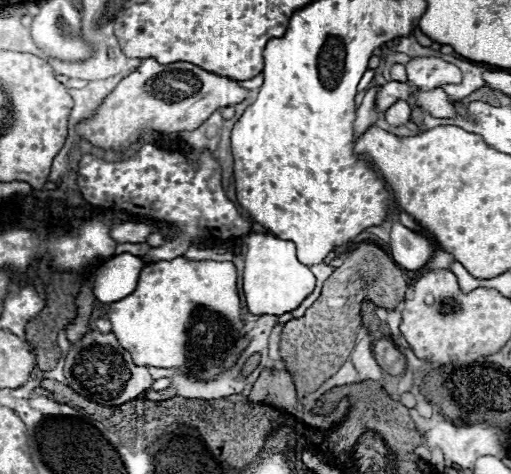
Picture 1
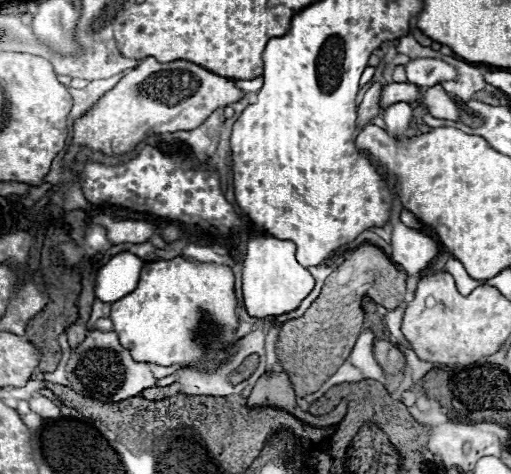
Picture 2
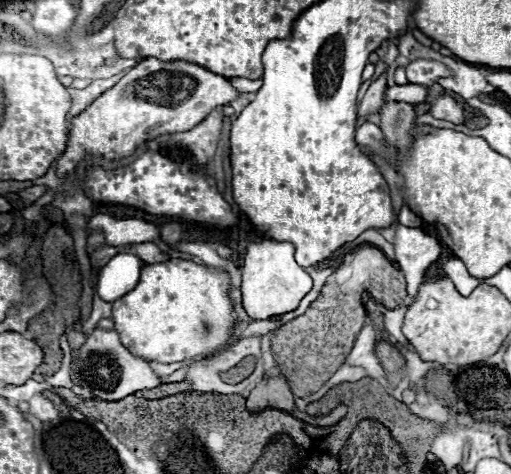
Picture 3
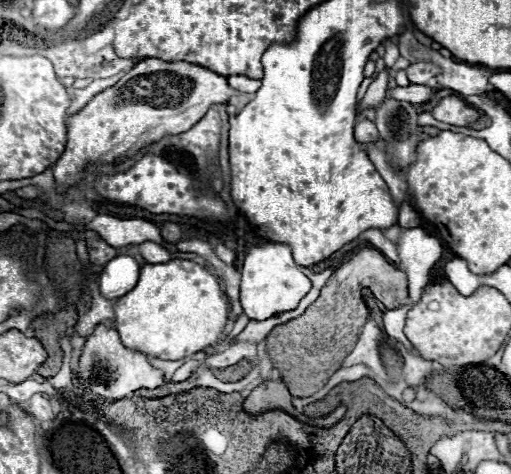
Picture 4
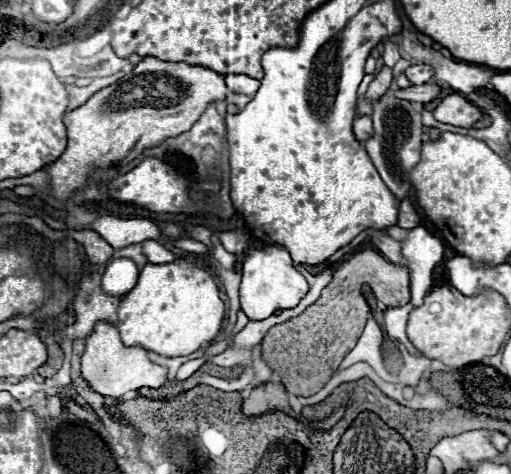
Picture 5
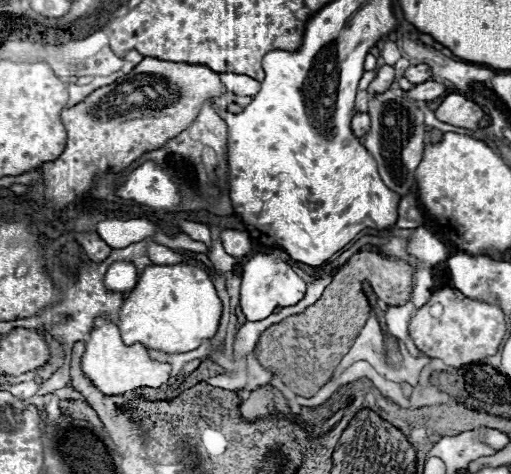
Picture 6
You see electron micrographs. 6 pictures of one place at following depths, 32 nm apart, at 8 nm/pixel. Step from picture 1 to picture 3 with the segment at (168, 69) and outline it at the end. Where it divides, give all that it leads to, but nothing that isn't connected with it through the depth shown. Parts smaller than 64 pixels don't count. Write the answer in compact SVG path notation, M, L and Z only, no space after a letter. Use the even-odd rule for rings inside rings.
M144 58L132 70L128 70L126 76L114 88L110 88L108 92L98 96L92 106L88 106L80 116L76 116L72 120L66 152L58 160L58 176L64 176L66 172L74 174L82 156L106 156L106 158L130 156L142 142L146 142L150 138L192 130L210 114L210 110L214 110L218 106L226 106L232 100L236 100L238 96L240 96L240 92L230 84L230 80L226 80L224 76L218 76L202 66L182 62L182 60L160 62L156 58Z

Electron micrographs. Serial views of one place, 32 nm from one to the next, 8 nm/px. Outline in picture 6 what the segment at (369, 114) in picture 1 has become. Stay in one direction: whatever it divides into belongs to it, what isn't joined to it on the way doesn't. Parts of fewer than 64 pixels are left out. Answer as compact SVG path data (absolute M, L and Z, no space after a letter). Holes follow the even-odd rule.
M382 66L376 74L376 78L372 80L372 84L368 86L368 94L376 96L378 92L386 92L386 88L390 88L390 84L394 82L394 68L392 66Z

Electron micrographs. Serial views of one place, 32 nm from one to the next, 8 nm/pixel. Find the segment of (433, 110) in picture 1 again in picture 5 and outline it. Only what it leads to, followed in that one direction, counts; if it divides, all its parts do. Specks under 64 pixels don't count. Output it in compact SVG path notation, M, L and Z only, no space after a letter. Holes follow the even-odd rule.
M450 94L442 98L442 102L434 108L434 118L452 126L462 126L462 128L472 128L476 120L482 118L482 112L478 106L468 102L460 94Z

